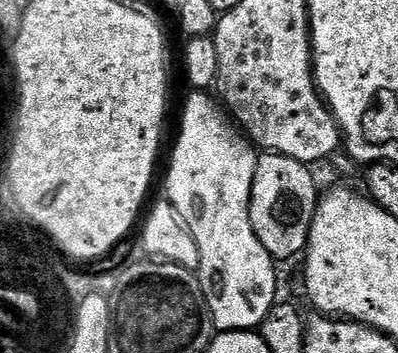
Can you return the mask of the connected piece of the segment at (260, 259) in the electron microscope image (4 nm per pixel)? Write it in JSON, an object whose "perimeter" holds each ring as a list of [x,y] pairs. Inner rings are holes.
{"perimeter":[[[193,91],[190,92],[190,97],[185,101],[185,110],[181,113],[181,134],[177,137],[177,146],[173,149],[173,162],[169,165],[169,193],[167,193],[167,200],[170,201],[174,207],[177,209],[178,215],[180,215],[183,220],[185,220],[186,225],[188,225],[189,230],[193,233],[193,238],[195,239],[195,243],[199,247],[199,263],[201,264],[198,269],[196,269],[197,278],[201,280],[201,290],[203,291],[203,295],[205,296],[205,306],[209,308],[209,314],[213,316],[213,327],[214,330],[217,331],[253,331],[256,330],[261,324],[264,322],[265,317],[268,313],[273,309],[275,302],[278,300],[277,296],[277,269],[278,266],[275,264],[275,259],[269,252],[267,251],[267,247],[263,247],[263,243],[259,243],[259,235],[255,235],[255,231],[251,227],[251,215],[249,214],[249,200],[251,199],[251,187],[253,186],[253,176],[255,175],[255,167],[257,166],[257,158],[259,156],[258,150],[254,148],[251,144],[248,137],[245,136],[244,132],[230,118],[227,116],[226,110],[222,108],[220,104],[216,100],[215,102],[209,98],[210,94],[205,91]]]}

